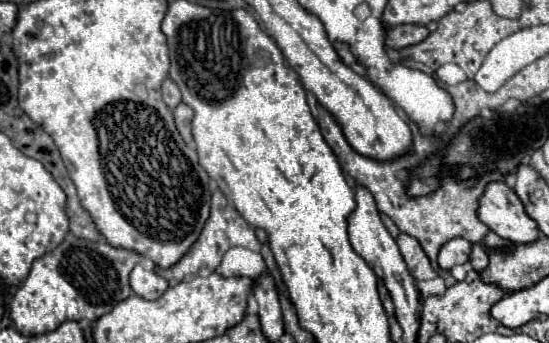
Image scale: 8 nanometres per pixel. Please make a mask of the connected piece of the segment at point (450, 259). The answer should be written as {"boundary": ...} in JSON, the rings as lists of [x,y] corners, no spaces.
{"boundary":[[[451,239],[439,251],[439,257],[437,257],[439,267],[449,271],[453,265],[467,263],[469,253],[471,253],[471,243],[469,241],[465,241],[465,239]]]}

